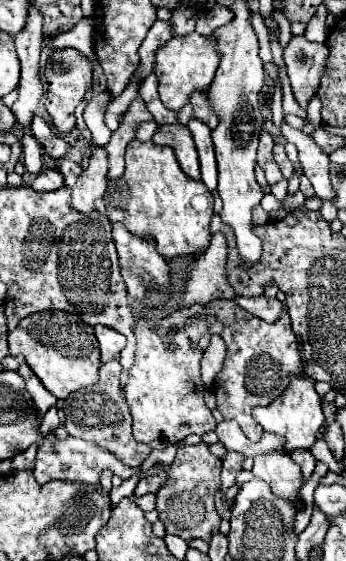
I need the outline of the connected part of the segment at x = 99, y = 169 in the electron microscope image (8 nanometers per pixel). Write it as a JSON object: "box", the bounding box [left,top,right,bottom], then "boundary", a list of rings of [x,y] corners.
{"box":[73,148,107,212],"boundary":[[[93,148],[89,168],[79,176],[77,184],[73,186],[73,206],[79,212],[93,212],[93,202],[105,194],[107,188],[107,154],[103,148]]]}

